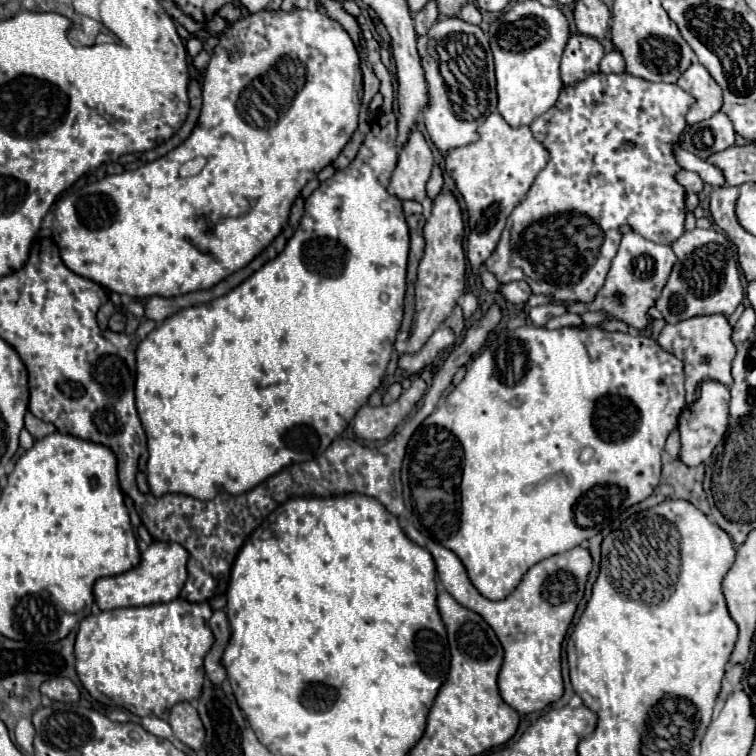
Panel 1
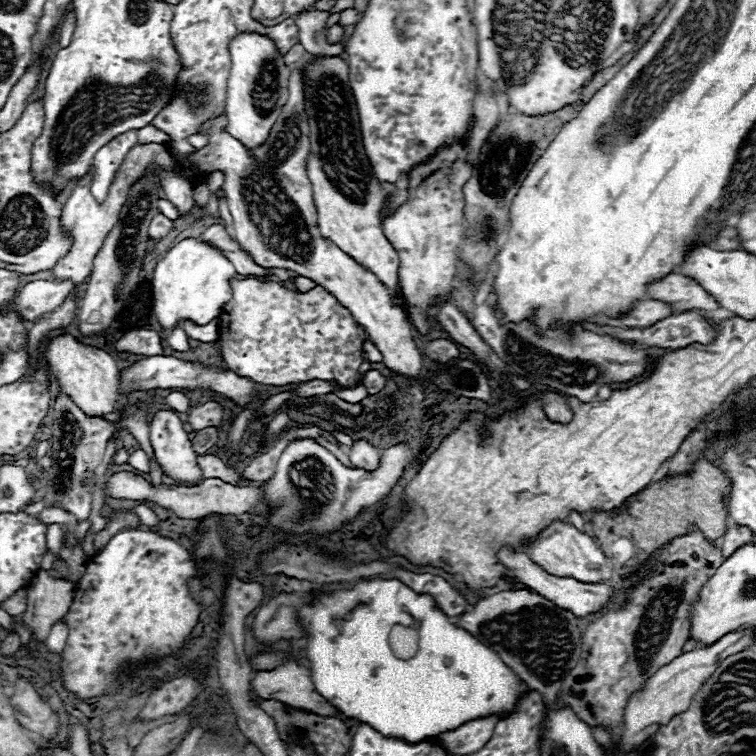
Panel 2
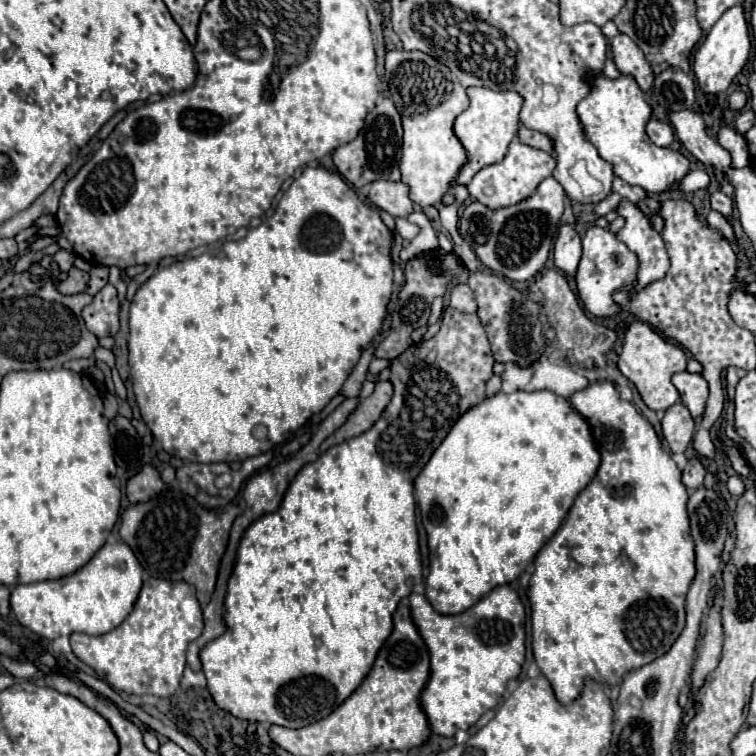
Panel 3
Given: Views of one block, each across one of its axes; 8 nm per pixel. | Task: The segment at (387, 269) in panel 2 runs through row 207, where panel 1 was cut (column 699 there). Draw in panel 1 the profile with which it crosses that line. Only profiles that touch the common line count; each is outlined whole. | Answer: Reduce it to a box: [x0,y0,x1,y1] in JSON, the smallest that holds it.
[658,314,736,404]

